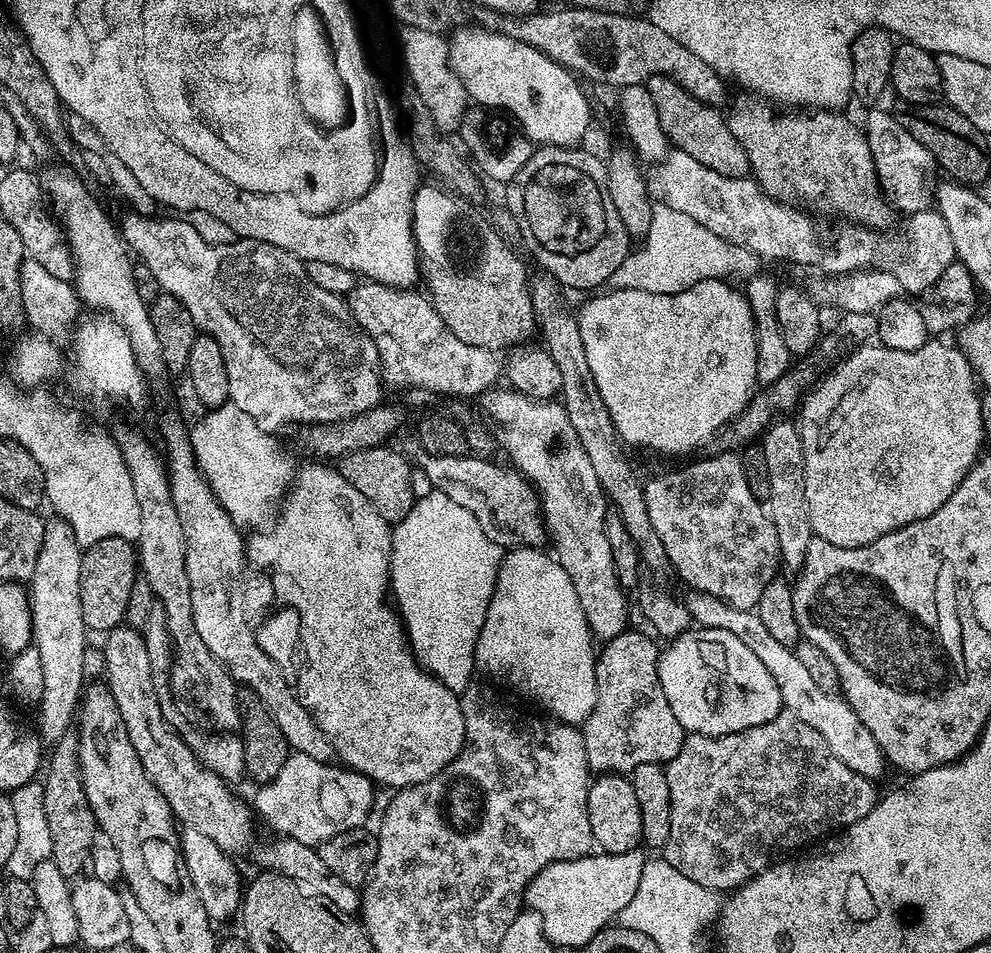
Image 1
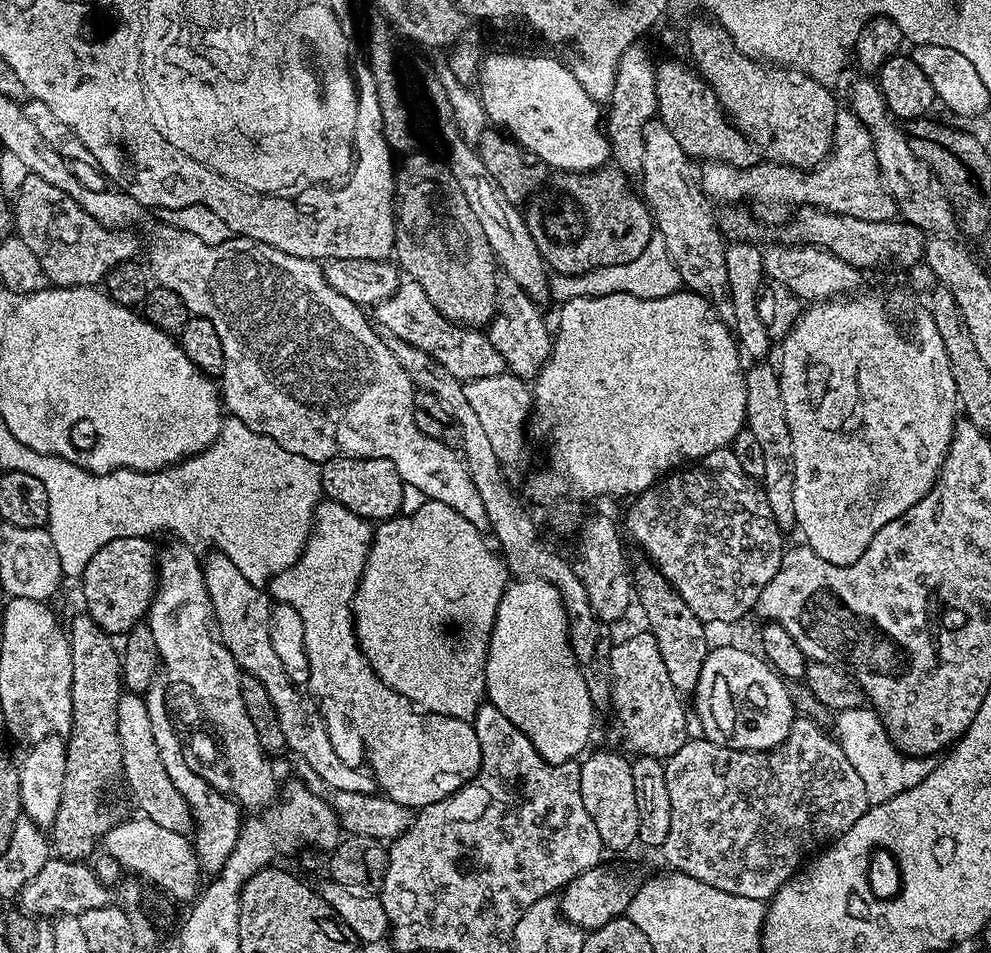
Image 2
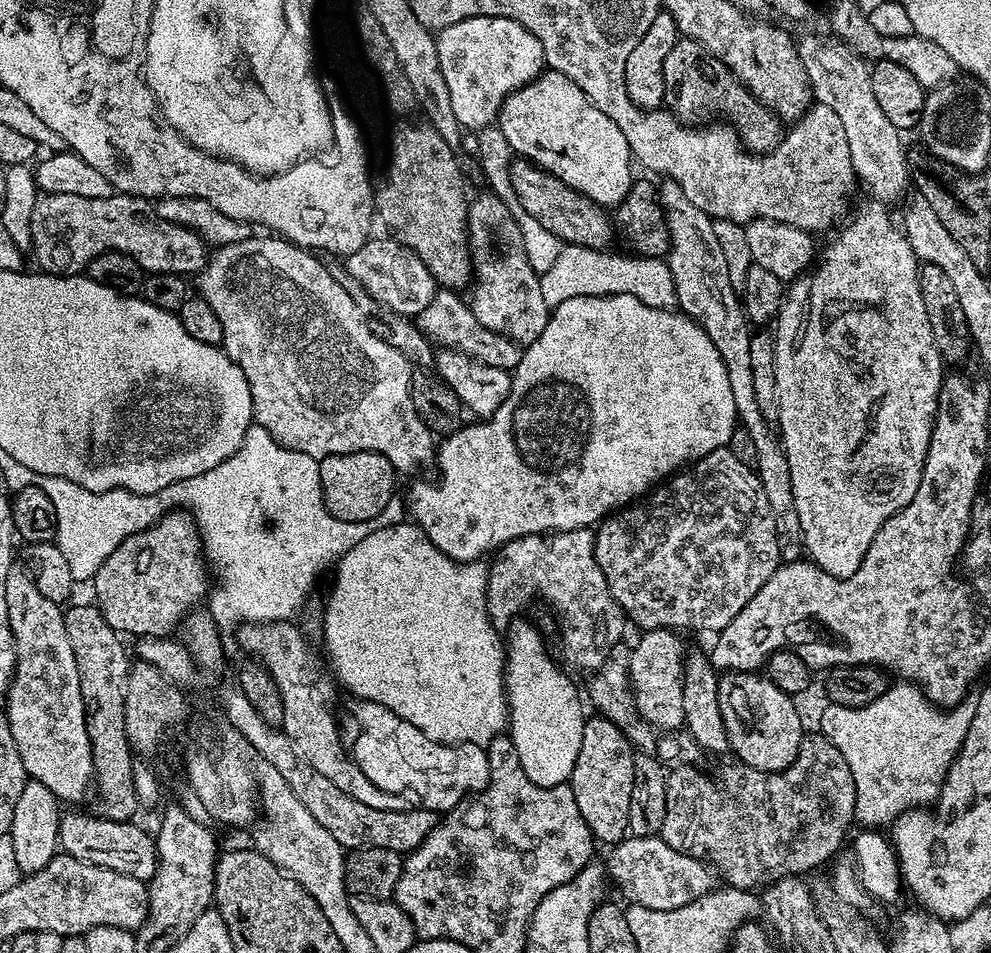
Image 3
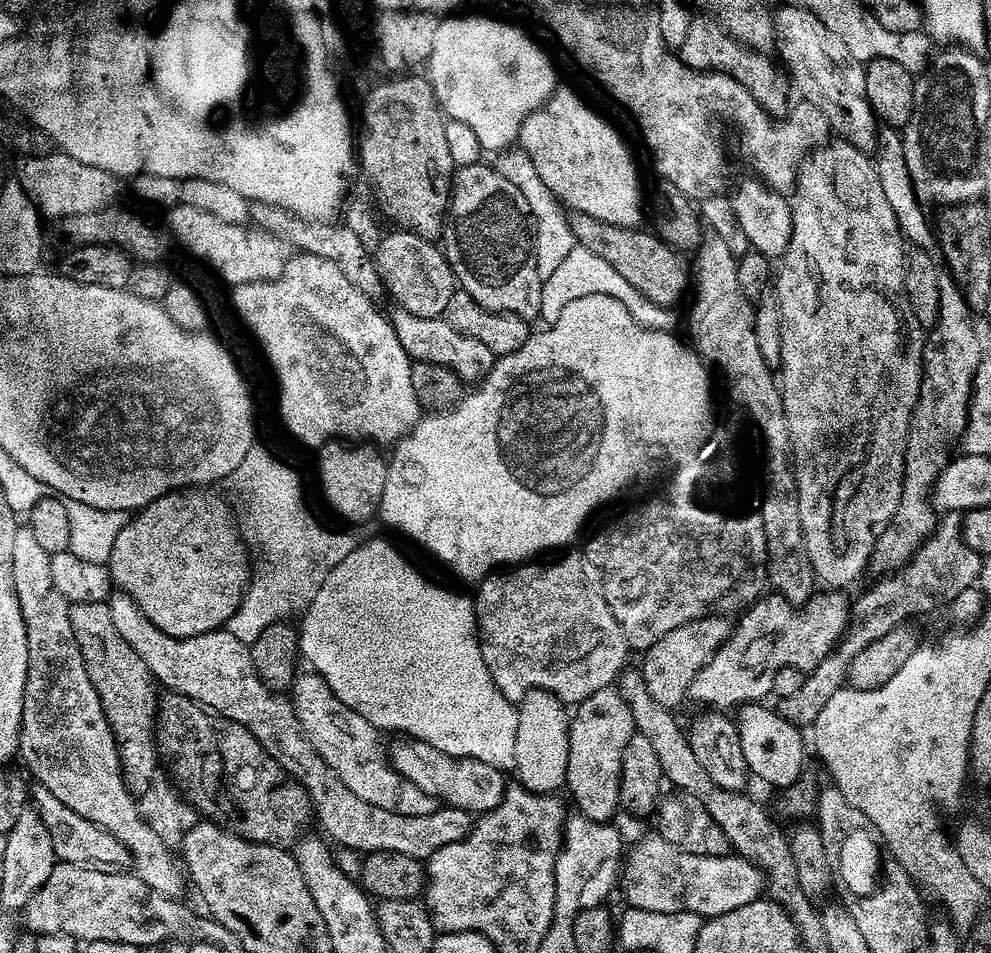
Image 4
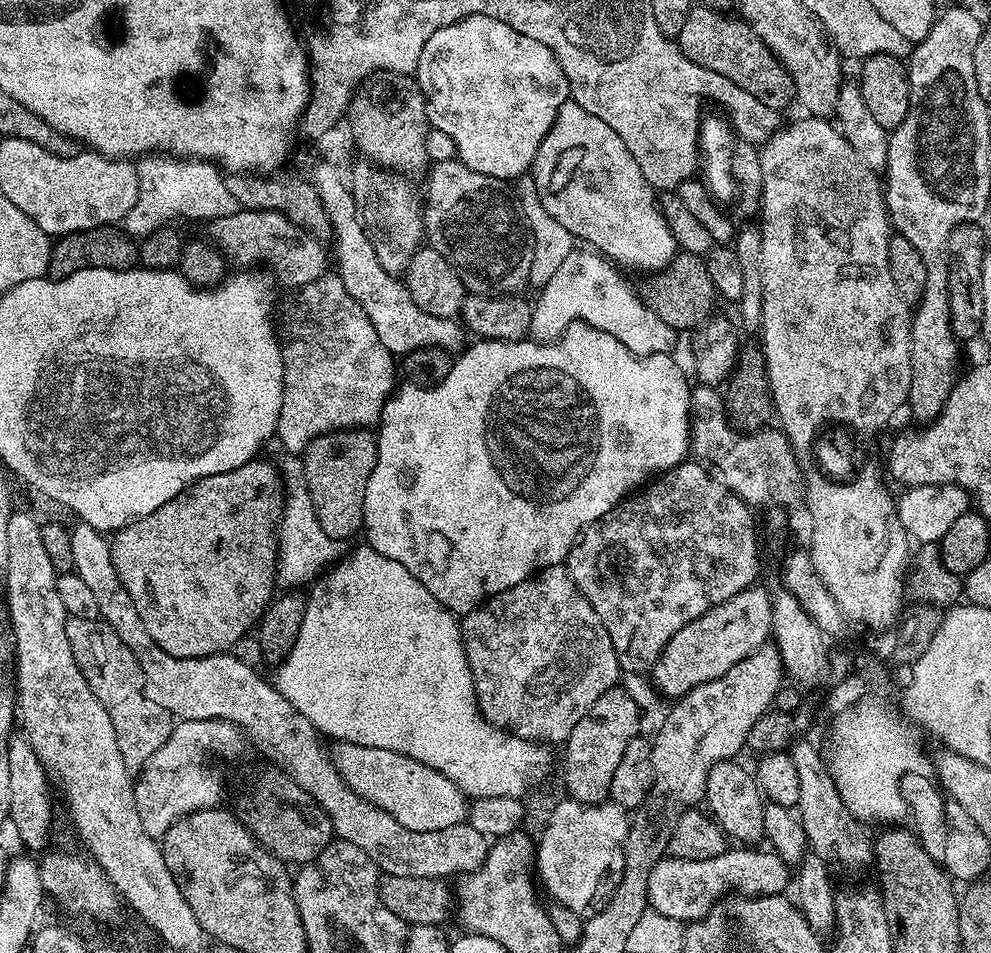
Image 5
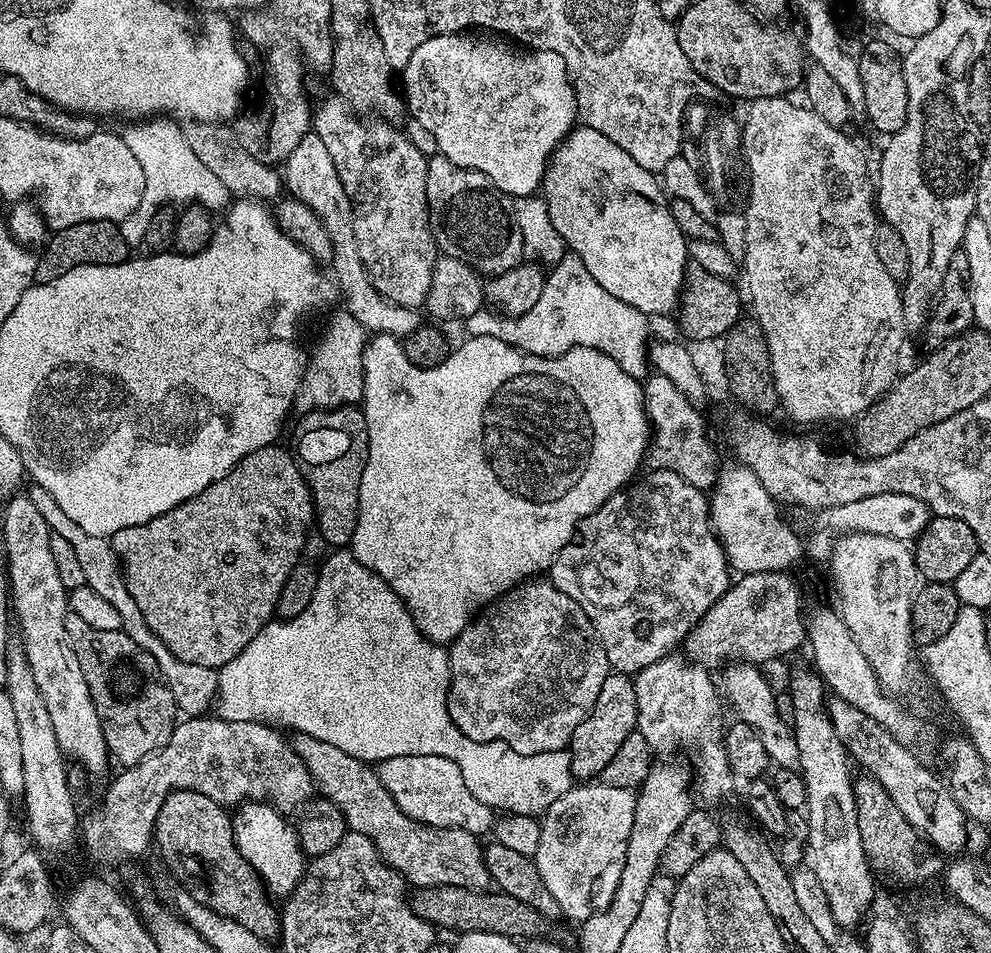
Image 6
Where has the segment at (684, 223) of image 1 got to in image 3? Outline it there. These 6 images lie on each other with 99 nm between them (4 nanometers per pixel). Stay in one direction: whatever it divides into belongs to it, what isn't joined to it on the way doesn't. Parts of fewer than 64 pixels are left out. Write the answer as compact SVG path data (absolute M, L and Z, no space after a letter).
M536 226L533 232L527 233L524 245L526 246L526 258L530 266L539 274L542 286L542 302L546 302L548 309L557 308L566 298L578 298L579 296L617 296L618 294L630 294L651 308L672 308L676 304L676 291L674 290L674 278L670 274L667 263L655 256L641 256L639 254L627 254L628 256L615 256L612 250L598 248L583 248L577 244L569 244L562 247L562 241L550 234L550 230Z

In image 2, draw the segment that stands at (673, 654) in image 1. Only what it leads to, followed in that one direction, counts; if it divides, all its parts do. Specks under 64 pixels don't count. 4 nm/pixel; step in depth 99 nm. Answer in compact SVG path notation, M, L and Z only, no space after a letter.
M732 644L713 647L709 651L708 657L702 662L702 674L698 674L698 686L694 693L696 716L704 727L703 735L715 744L727 744L729 748L742 748L747 752L767 752L770 748L778 747L788 737L798 712L792 705L785 678L763 655L755 654L744 648L735 648Z

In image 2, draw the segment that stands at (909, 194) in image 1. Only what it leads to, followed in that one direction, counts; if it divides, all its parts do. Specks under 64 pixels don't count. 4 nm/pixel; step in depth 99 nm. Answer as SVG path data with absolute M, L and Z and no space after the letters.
M851 110L837 111L836 130L833 133L832 137L832 151L829 152L828 155L825 156L824 159L821 160L820 163L817 164L816 167L811 170L801 170L799 168L792 168L789 164L773 164L771 162L761 162L755 164L754 166L750 166L749 168L735 168L734 166L730 166L729 164L713 164L711 162L708 162L705 163L701 168L704 169L702 169L701 172L699 169L698 184L706 196L708 194L710 196L713 196L713 198L716 200L726 200L728 201L726 202L728 204L744 202L740 200L749 200L750 203L758 206L762 210L770 210L768 216L772 220L776 219L777 217L785 217L785 219L787 219L789 217L790 212L787 212L787 210L784 208L792 208L791 210L796 210L799 209L801 206L823 208L829 212L843 212L845 216L853 216L854 218L862 218L863 220L880 220L880 211L882 211L884 208L891 209L894 204L892 197L889 196L888 193L884 190L884 186L876 166L876 154L872 151L872 134L868 131L868 127L864 125L864 123L861 122L860 119L857 118L857 116L853 114L853 112L851 112Z

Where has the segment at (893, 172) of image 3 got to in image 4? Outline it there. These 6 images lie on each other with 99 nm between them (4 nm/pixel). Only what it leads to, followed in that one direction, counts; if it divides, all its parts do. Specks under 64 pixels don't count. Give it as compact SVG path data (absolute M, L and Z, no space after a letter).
M791 6L775 10L772 31L774 52L780 55L779 63L790 77L791 87L800 91L799 99L817 108L839 139L861 150L875 149L878 144L878 121L864 96L865 65L856 60L850 50L846 50L842 38L838 38L838 34L829 30L826 22L812 12Z

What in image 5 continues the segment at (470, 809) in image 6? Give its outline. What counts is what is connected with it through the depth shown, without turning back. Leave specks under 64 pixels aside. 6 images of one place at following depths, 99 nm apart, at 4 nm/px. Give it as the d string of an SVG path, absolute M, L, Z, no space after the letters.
M345 740L335 741L331 745L330 755L332 764L356 794L386 810L386 814L406 826L406 830L446 830L446 826L465 823L469 801L459 786L446 778L446 774L428 768L406 754L351 744Z

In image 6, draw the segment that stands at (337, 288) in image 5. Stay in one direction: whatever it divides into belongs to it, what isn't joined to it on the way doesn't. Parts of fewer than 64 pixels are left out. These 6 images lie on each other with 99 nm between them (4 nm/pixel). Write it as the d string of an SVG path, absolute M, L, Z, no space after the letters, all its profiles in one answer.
M346 310L328 324L324 337L310 352L304 365L304 376L296 392L295 407L301 413L356 406L364 398L364 345L366 330Z

